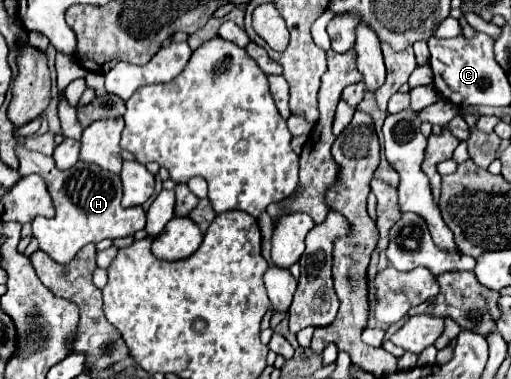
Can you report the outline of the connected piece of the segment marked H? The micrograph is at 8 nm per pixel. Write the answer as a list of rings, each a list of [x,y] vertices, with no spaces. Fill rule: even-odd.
[[[20,146],[16,148],[16,154],[20,158],[18,174],[22,177],[28,174],[40,174],[52,196],[56,216],[52,220],[34,218],[32,232],[34,232],[34,238],[40,242],[40,250],[50,254],[58,264],[68,264],[78,254],[78,250],[90,242],[98,244],[104,238],[116,240],[124,236],[134,236],[134,232],[144,228],[146,214],[142,206],[122,208],[120,204],[122,184],[116,174],[102,170],[96,164],[86,164],[86,162],[82,162],[82,166],[76,164],[68,170],[58,170],[52,158],[38,152],[22,150]]]

